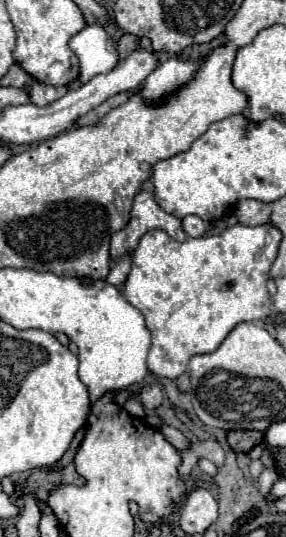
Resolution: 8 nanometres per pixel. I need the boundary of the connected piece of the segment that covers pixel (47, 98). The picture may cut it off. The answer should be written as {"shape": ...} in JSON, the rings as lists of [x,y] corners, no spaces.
{"shape":[[[32,80],[32,84],[24,86],[24,90],[26,90],[26,94],[28,94],[32,104],[48,106],[54,100],[62,98],[68,92],[68,86],[48,86],[48,84],[42,84],[38,80]]]}

